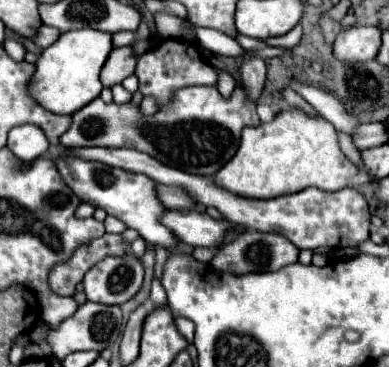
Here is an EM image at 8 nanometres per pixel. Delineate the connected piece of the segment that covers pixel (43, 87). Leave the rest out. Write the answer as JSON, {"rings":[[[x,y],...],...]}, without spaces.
{"rings":[[[94,28],[70,30],[48,46],[36,62],[36,74],[30,80],[30,94],[38,104],[46,106],[54,114],[74,114],[88,102],[100,96],[102,82],[100,70],[112,50],[112,34]]]}

